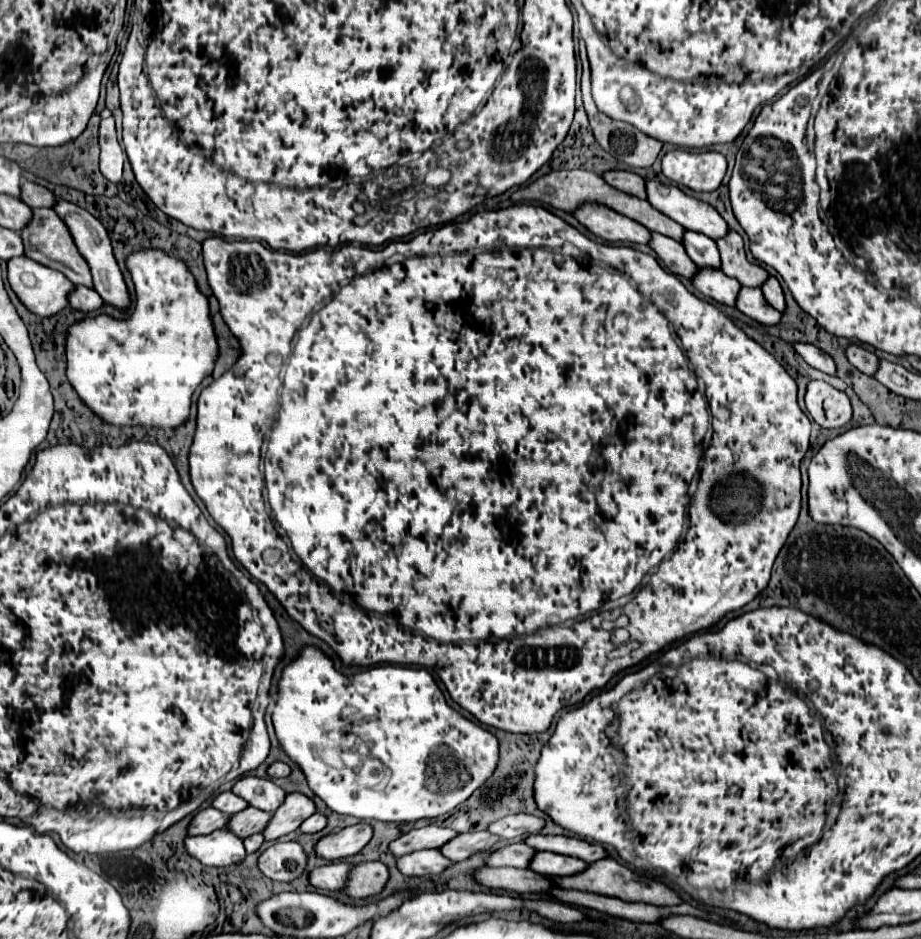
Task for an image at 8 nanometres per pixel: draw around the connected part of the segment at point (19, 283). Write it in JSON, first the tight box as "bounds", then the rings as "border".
{"bounds":[7,255,73,317],"border":[[[21,255],[7,261],[9,283],[23,305],[41,317],[51,317],[67,305],[67,293],[73,283],[59,271],[35,263]]]}

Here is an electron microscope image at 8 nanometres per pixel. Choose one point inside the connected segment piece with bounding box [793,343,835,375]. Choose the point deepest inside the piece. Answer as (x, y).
(813, 355)

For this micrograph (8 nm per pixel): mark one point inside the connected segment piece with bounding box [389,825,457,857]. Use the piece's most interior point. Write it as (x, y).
(430, 837)

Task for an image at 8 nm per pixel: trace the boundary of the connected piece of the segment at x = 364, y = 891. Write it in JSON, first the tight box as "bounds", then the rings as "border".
{"bounds":[343,861,387,899],"border":[[[379,861],[373,863],[359,863],[349,871],[349,877],[345,881],[343,893],[351,899],[367,899],[383,891],[387,883],[387,867]]]}

